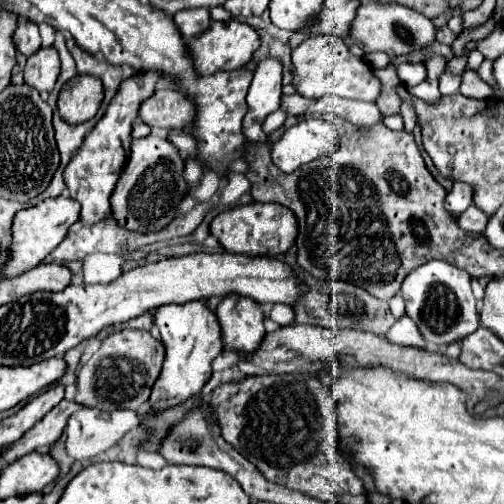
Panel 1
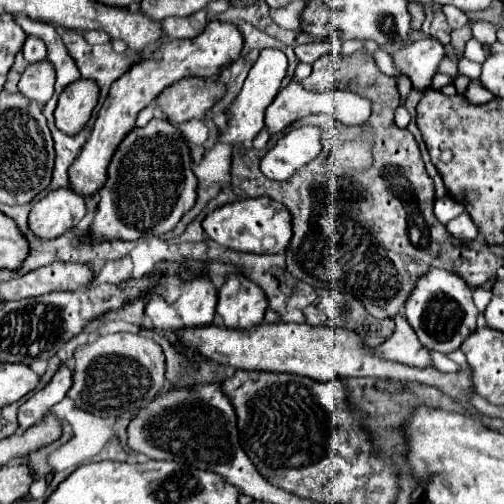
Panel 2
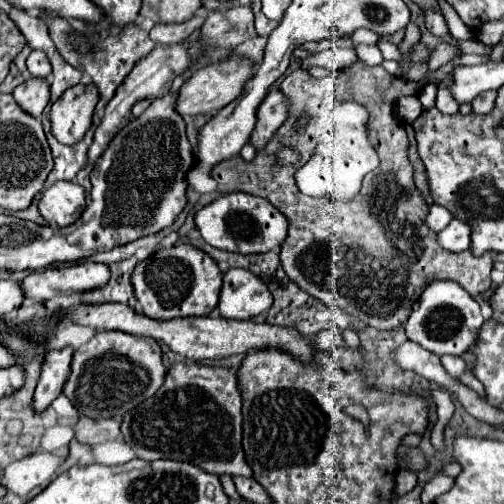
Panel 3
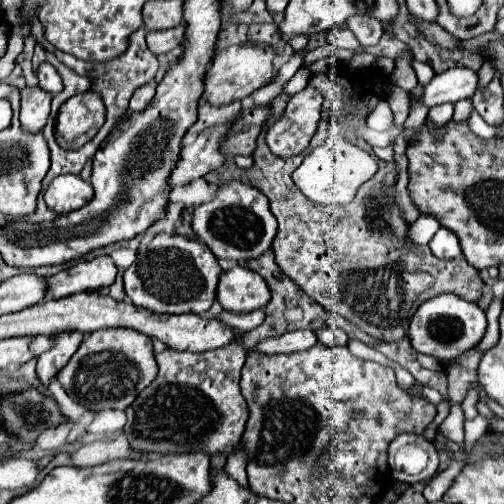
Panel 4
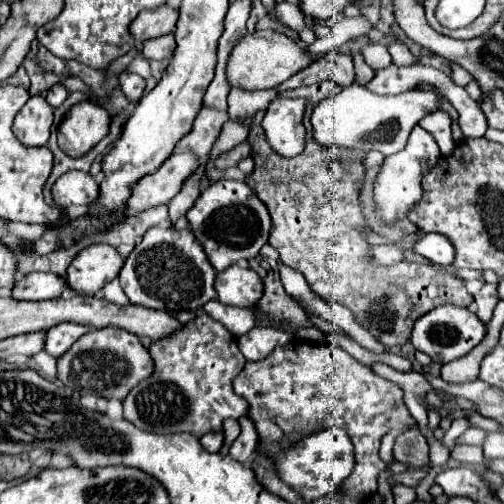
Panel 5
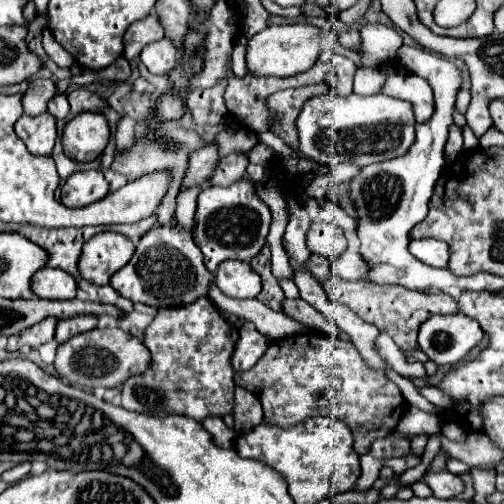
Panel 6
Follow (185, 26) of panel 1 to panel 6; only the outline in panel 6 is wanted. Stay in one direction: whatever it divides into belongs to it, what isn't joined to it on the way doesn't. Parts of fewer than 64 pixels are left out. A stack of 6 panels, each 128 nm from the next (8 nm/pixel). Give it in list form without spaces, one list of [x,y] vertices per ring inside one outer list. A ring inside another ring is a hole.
[[[162,38],[158,42],[148,44],[142,50],[140,60],[148,66],[152,74],[168,74],[178,64],[178,48],[172,46],[168,38]]]

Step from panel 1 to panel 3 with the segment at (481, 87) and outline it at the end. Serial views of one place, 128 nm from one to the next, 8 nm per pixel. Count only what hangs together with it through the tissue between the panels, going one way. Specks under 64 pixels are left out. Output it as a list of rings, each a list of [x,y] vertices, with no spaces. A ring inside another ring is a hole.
[[[494,90],[482,92],[480,96],[476,96],[476,100],[472,100],[472,112],[488,114],[494,108],[494,100],[496,100],[496,92]]]

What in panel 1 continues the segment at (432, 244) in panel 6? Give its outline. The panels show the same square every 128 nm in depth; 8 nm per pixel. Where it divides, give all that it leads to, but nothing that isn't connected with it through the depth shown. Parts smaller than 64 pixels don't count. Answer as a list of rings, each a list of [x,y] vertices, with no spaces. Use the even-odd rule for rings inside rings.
[[[470,206],[458,216],[458,226],[468,232],[484,232],[484,228],[488,226],[488,220],[490,216],[486,212],[480,212],[480,208]]]

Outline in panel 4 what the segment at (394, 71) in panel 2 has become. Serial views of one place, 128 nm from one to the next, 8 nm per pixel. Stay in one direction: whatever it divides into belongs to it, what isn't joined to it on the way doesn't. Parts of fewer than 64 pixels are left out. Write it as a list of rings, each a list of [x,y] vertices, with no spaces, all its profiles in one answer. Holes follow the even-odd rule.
[[[347,27],[330,29],[326,33],[326,40],[329,44],[345,49],[354,50],[356,47],[360,47],[359,41]]]

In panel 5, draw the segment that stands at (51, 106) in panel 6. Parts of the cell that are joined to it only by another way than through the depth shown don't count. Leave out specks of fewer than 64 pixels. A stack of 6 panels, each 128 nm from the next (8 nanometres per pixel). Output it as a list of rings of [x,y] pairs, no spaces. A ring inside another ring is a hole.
[[[54,84],[54,86],[50,86],[50,90],[46,92],[46,100],[48,100],[48,104],[52,106],[52,108],[58,108],[64,100],[66,100],[66,96],[68,96],[68,90],[66,90],[66,86],[64,84]]]

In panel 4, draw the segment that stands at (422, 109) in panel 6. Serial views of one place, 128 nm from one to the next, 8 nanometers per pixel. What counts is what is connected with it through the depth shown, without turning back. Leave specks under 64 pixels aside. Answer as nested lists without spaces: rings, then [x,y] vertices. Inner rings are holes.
[[[440,104],[438,110],[430,110],[428,118],[432,120],[434,126],[442,126],[452,118],[452,112],[454,112],[454,104]]]

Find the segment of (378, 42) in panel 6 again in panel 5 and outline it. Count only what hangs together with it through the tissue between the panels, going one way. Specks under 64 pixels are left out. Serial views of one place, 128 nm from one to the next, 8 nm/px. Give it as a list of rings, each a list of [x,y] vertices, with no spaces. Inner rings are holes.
[[[392,42],[388,46],[390,50],[390,56],[392,56],[392,62],[396,62],[398,66],[412,66],[412,64],[418,64],[418,58],[402,44],[402,42]]]

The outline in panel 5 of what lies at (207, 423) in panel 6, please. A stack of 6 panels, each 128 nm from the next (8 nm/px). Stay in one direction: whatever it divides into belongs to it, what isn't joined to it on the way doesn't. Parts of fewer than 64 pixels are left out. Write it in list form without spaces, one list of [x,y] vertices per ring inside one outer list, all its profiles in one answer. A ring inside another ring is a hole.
[[[206,434],[200,438],[200,444],[206,452],[218,452],[222,446],[222,440],[224,440],[222,434]]]

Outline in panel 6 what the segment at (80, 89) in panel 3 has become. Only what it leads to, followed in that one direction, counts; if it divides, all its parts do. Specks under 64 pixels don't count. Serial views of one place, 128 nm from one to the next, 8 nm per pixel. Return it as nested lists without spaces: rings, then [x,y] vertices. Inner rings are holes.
[[[80,112],[66,122],[62,132],[64,154],[78,162],[94,160],[110,140],[110,126],[102,112]]]

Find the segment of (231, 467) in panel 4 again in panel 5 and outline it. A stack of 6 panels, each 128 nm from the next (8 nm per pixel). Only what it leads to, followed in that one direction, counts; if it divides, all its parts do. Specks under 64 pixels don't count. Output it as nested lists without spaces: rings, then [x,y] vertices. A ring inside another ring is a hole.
[[[242,416],[240,420],[240,436],[234,440],[234,444],[230,446],[230,456],[240,462],[240,464],[248,464],[256,452],[256,444],[258,444],[258,434],[256,428],[252,424],[252,420],[248,416]]]

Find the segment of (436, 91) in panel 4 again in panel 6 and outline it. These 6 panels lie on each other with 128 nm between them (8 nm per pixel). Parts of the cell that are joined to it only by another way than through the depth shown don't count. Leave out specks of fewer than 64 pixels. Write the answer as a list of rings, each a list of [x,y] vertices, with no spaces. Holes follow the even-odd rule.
[[[384,94],[316,96],[304,104],[296,120],[300,132],[300,150],[312,160],[332,168],[342,162],[368,166],[372,162],[384,162],[406,154],[408,146],[414,142],[414,124],[416,120],[412,116],[412,104]]]

